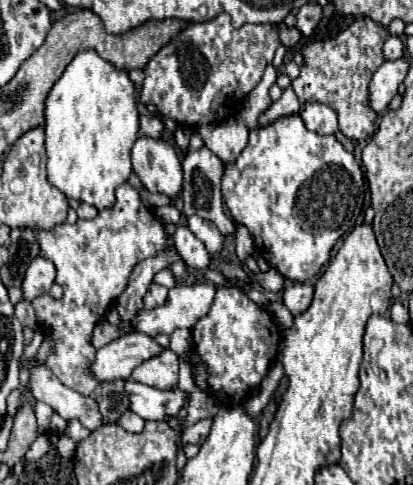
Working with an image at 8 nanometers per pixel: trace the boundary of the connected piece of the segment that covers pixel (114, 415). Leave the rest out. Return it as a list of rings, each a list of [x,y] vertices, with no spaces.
[[[123,380],[101,384],[101,396],[97,396],[105,424],[115,424],[117,418],[129,408],[127,394],[123,390]]]

